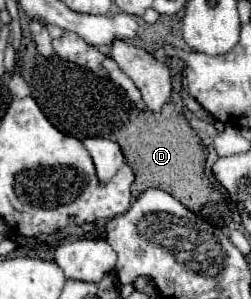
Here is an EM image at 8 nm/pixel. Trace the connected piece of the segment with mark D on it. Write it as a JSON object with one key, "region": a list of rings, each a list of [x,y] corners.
{"region":[[[22,25],[22,57],[20,71],[32,89],[32,97],[42,107],[42,113],[48,121],[64,135],[86,139],[86,137],[104,137],[112,139],[120,145],[126,163],[134,171],[132,195],[138,197],[150,187],[158,187],[176,197],[186,209],[202,217],[204,221],[224,229],[232,213],[228,203],[220,191],[210,189],[210,181],[204,175],[204,145],[200,137],[192,131],[180,107],[180,83],[176,73],[176,83],[172,91],[172,99],[162,107],[160,113],[138,111],[134,103],[118,89],[112,81],[100,79],[84,67],[62,61],[58,57],[32,57],[38,55],[32,49],[32,37],[28,33],[28,25]]]}

